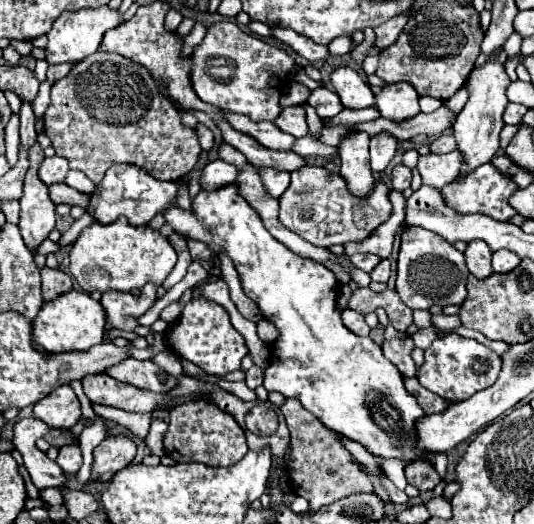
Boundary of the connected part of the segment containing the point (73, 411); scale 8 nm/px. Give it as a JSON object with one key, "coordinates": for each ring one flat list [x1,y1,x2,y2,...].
{"coordinates":[[60,385,34,405,34,417,44,421,50,429,72,429,82,417,80,401,70,385]]}

